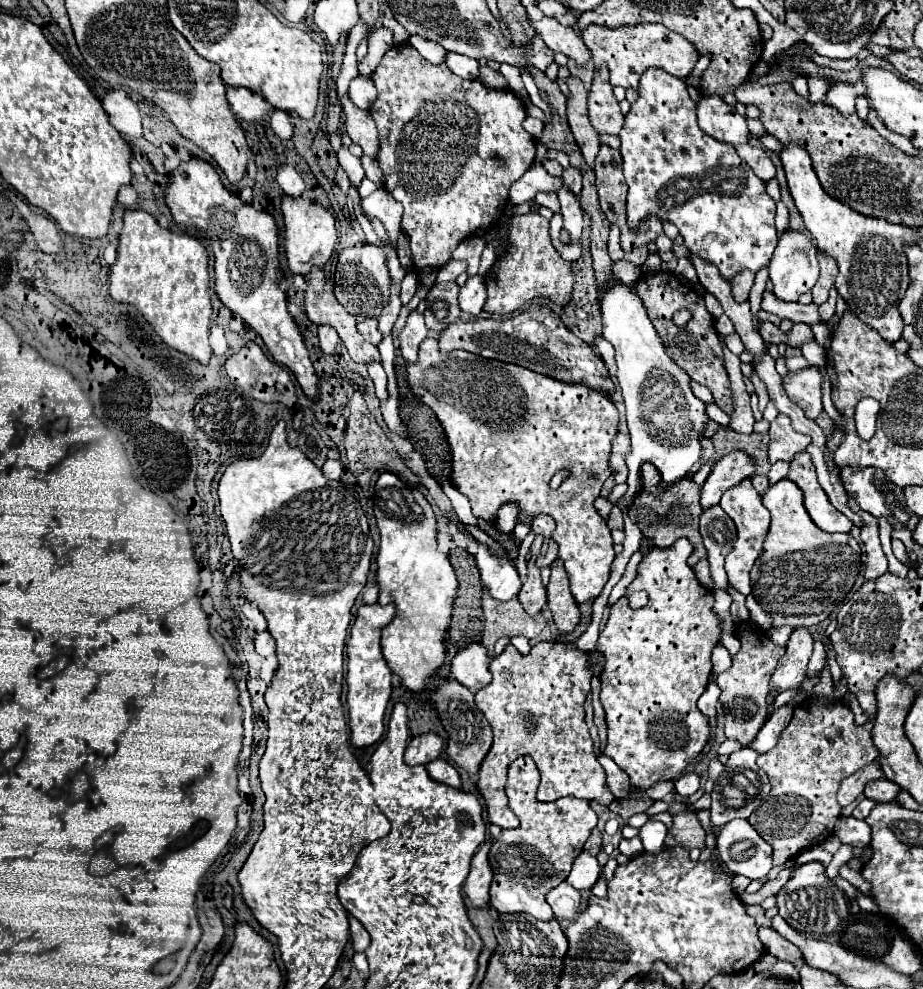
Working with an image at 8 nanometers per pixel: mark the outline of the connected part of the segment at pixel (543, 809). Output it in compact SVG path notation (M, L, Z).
M518 757L510 769L508 769L508 783L506 783L506 795L510 797L510 807L520 819L518 829L506 829L502 831L502 837L492 843L490 849L490 865L494 871L494 881L490 887L490 903L500 913L516 913L526 911L534 915L540 921L548 921L554 917L552 907L546 903L546 893L566 881L574 859L582 853L586 839L590 837L590 831L596 827L596 813L590 809L590 803L586 799L578 797L562 797L554 803L540 803L536 799L538 789L538 769L530 757Z

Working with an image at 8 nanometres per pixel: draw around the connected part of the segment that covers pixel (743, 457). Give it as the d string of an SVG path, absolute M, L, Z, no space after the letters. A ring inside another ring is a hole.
M732 451L724 455L708 475L706 483L702 485L702 507L714 507L718 505L720 497L726 493L726 489L740 483L740 479L748 479L754 475L754 461L744 451Z

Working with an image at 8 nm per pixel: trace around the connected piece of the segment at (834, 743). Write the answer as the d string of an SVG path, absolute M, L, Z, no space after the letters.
M810 697L810 699L802 701L800 705L796 705L794 715L792 715L790 723L786 725L786 729L780 733L776 747L758 757L758 767L764 769L764 773L768 775L772 789L762 799L762 803L754 811L754 815L748 817L750 825L774 847L774 855L772 855L774 865L794 859L794 855L800 849L820 845L832 835L834 823L842 811L836 801L836 791L840 787L840 781L844 777L852 775L854 771L862 769L876 757L878 757L878 749L872 743L870 731L866 731L864 727L858 727L854 723L854 715L844 701L824 703L816 697Z

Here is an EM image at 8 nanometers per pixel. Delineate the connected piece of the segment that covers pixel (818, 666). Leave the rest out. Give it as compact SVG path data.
M816 639L814 643L814 653L810 657L810 663L808 663L808 677L814 677L818 675L826 665L826 655L824 655L824 645Z

